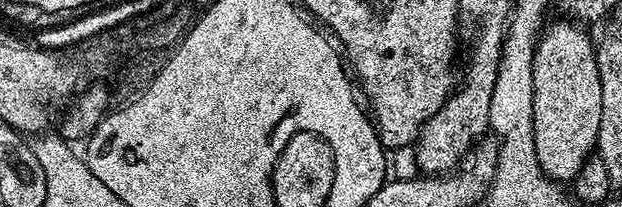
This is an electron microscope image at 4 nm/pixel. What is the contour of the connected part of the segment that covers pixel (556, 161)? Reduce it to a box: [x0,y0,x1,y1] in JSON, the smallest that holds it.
[532,22,602,181]

